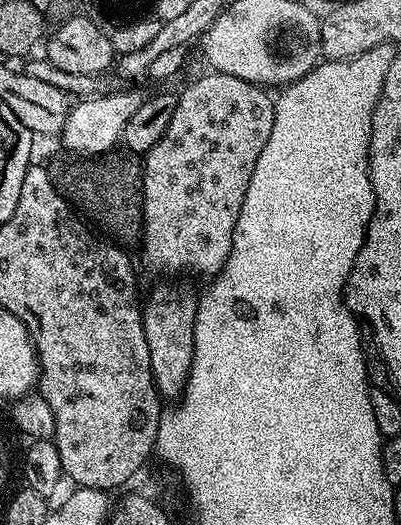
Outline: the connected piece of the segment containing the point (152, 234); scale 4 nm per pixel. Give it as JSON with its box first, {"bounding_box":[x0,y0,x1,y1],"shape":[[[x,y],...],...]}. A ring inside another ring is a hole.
{"bounding_box":[140,70,274,277],"shape":[[[211,70],[210,75],[202,75],[195,83],[187,85],[178,95],[178,104],[176,105],[176,113],[172,113],[172,121],[168,124],[168,129],[164,129],[164,137],[160,137],[160,141],[156,141],[156,145],[152,145],[152,149],[147,151],[142,163],[142,242],[140,244],[140,252],[146,258],[146,263],[154,271],[159,271],[162,275],[178,275],[181,271],[187,271],[190,275],[206,275],[205,277],[213,277],[221,271],[223,265],[228,261],[230,250],[232,249],[232,237],[236,229],[236,221],[240,217],[240,209],[246,205],[246,194],[248,189],[254,182],[254,170],[256,169],[256,161],[260,161],[260,153],[264,153],[264,145],[268,145],[268,137],[272,134],[272,121],[274,120],[274,99],[269,90],[263,89],[257,83],[249,83],[240,77],[232,77],[225,75],[219,71]]]}

